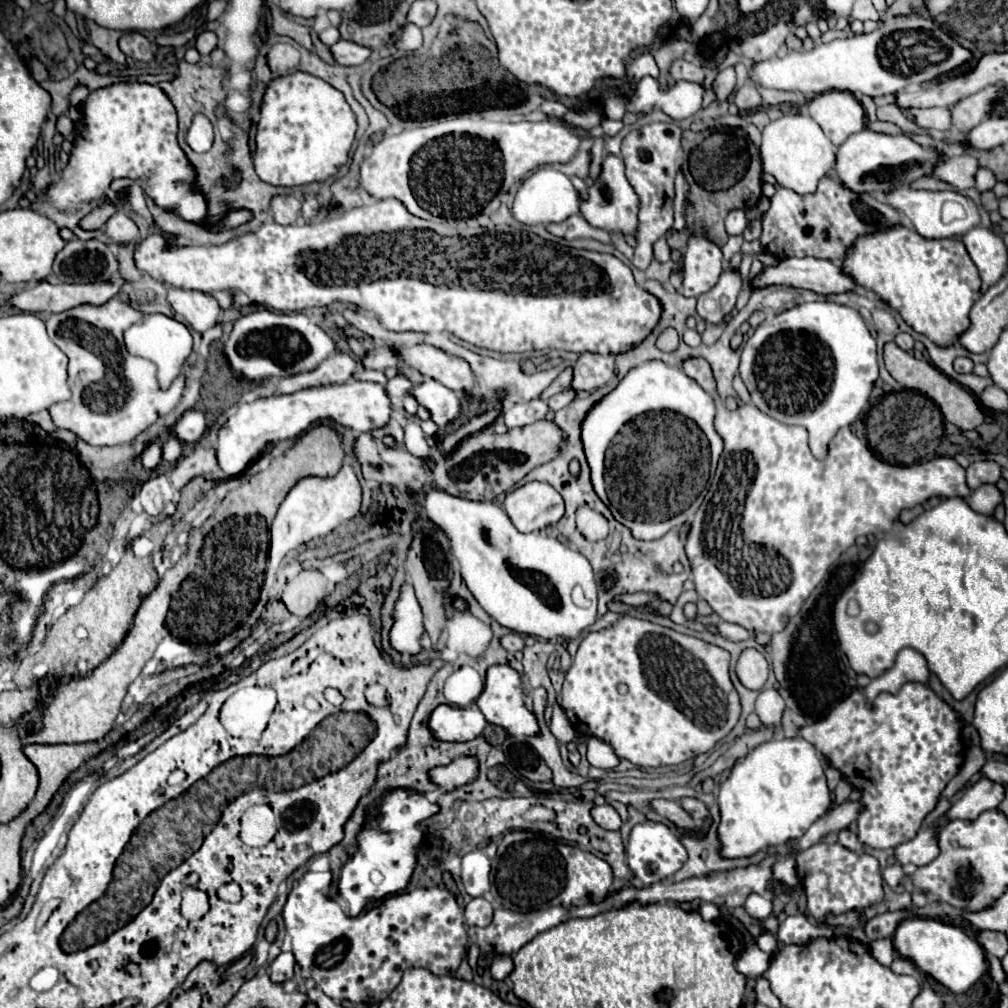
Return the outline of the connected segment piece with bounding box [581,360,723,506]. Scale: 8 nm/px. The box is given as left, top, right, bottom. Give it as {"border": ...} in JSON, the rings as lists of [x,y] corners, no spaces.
{"border":[[[651,360],[645,362],[637,368],[633,368],[621,382],[619,386],[609,392],[601,402],[597,402],[591,412],[587,414],[587,418],[583,420],[583,432],[581,438],[585,442],[585,454],[591,466],[591,482],[595,492],[599,494],[599,498],[609,506],[609,498],[605,492],[605,448],[609,448],[613,436],[621,430],[621,426],[625,422],[629,422],[633,416],[645,414],[649,410],[671,410],[671,412],[679,412],[685,418],[691,418],[707,436],[707,440],[711,442],[709,452],[711,452],[711,470],[715,466],[715,462],[719,460],[719,454],[723,452],[723,440],[717,434],[717,430],[713,428],[713,418],[715,418],[715,402],[713,398],[693,380],[689,378],[681,368],[675,366],[667,366],[665,362],[659,360]]]}

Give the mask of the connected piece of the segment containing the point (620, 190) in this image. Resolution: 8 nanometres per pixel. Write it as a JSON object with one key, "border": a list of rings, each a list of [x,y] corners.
{"border":[[[607,154],[601,164],[601,174],[597,180],[593,180],[591,186],[587,186],[587,198],[579,198],[579,210],[581,216],[593,226],[607,230],[617,236],[637,236],[639,228],[639,196],[625,178],[625,164],[619,156]]]}

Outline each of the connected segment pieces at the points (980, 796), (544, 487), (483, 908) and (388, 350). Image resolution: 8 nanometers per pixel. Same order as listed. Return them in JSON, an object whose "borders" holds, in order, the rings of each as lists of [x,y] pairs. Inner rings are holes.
{"borders":[[[[989,778],[977,780],[973,786],[965,790],[965,794],[953,804],[945,820],[975,820],[981,812],[993,810],[1005,798],[1005,788]]],[[[527,482],[507,494],[505,512],[519,532],[533,532],[557,524],[565,514],[561,494],[547,482]]],[[[473,898],[465,908],[467,926],[485,926],[493,918],[493,908],[485,898]]],[[[379,346],[379,348],[373,348],[363,360],[361,360],[361,366],[363,368],[371,368],[371,370],[385,370],[387,366],[397,366],[399,360],[397,360],[397,354],[391,346]]]]}

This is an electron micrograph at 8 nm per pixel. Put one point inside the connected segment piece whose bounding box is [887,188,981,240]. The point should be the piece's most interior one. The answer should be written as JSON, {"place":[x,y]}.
{"place":[923,209]}

